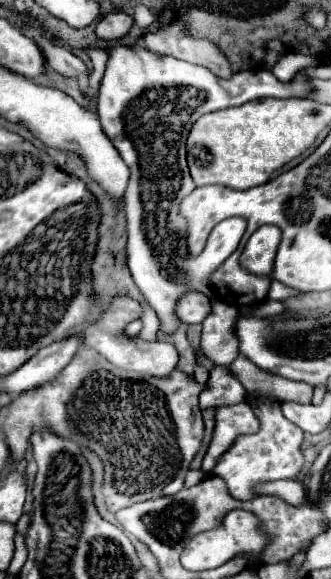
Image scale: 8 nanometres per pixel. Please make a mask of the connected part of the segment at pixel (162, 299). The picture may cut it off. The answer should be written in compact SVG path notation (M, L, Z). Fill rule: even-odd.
M136 42L132 46L112 46L110 58L106 64L106 72L100 84L100 96L98 96L98 114L102 130L112 140L114 148L120 152L124 162L130 168L130 182L124 194L126 200L126 218L128 218L128 266L132 272L134 282L142 290L146 302L156 312L160 320L160 330L164 334L172 334L178 330L182 320L176 316L176 302L188 292L204 292L206 296L214 296L210 276L214 270L234 252L234 248L222 250L224 254L212 254L216 250L204 248L202 254L190 256L186 248L186 220L180 214L180 202L184 196L188 196L196 184L192 182L192 176L188 172L186 164L186 138L190 134L192 124L208 112L240 106L250 100L258 98L310 98L314 86L310 84L310 76L306 76L302 70L296 72L296 76L290 82L280 82L270 70L246 70L234 74L230 80L220 80L212 72L208 72L202 66L194 66L190 62L156 54L144 46L144 42Z

